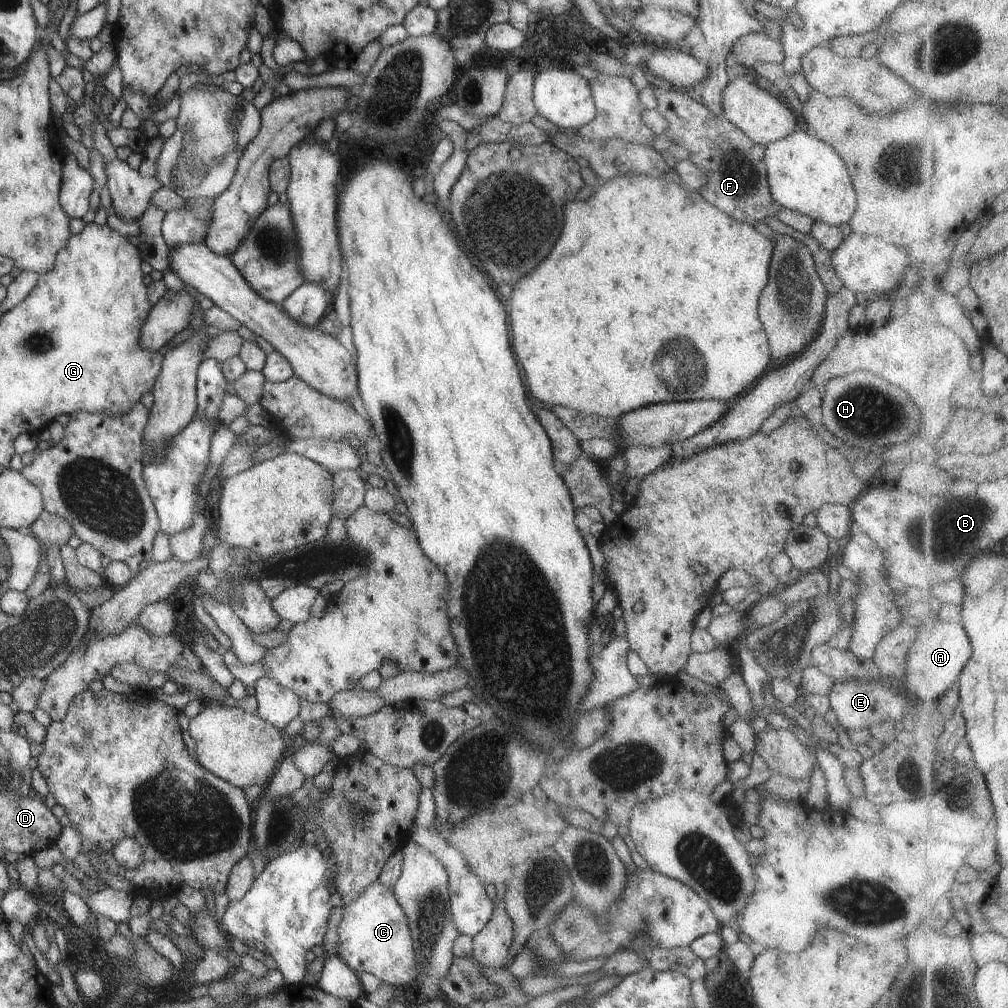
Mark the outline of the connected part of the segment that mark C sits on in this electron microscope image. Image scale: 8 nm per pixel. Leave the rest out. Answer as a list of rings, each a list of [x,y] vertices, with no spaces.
[[[374,881],[358,893],[358,896],[351,902],[344,904],[343,916],[337,926],[337,953],[349,969],[355,974],[371,974],[377,981],[389,984],[393,987],[401,987],[416,980],[418,967],[416,953],[410,938],[406,917],[401,911],[391,888],[381,882]]]

